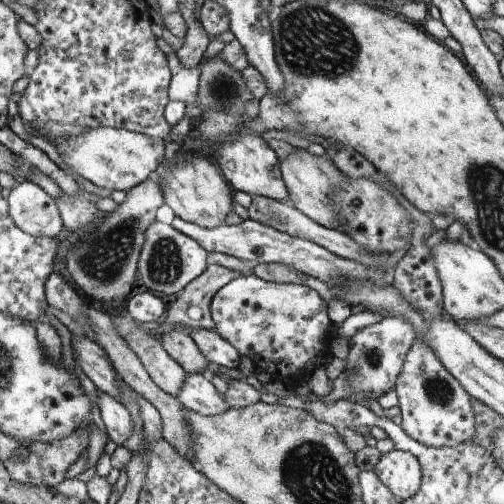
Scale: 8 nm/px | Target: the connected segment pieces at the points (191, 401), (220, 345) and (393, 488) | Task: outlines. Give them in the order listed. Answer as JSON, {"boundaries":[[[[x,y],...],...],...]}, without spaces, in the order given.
{"boundaries":[[[[202,373],[187,374],[187,381],[177,400],[186,409],[205,416],[223,414],[229,410],[225,395],[220,394],[210,377]]],[[[193,329],[189,336],[196,342],[208,362],[215,362],[227,369],[237,367],[240,359],[239,353],[225,345],[220,334],[217,334],[215,330]]],[[[394,449],[382,454],[373,471],[380,482],[400,501],[416,494],[422,483],[420,464],[406,451]]]]}

